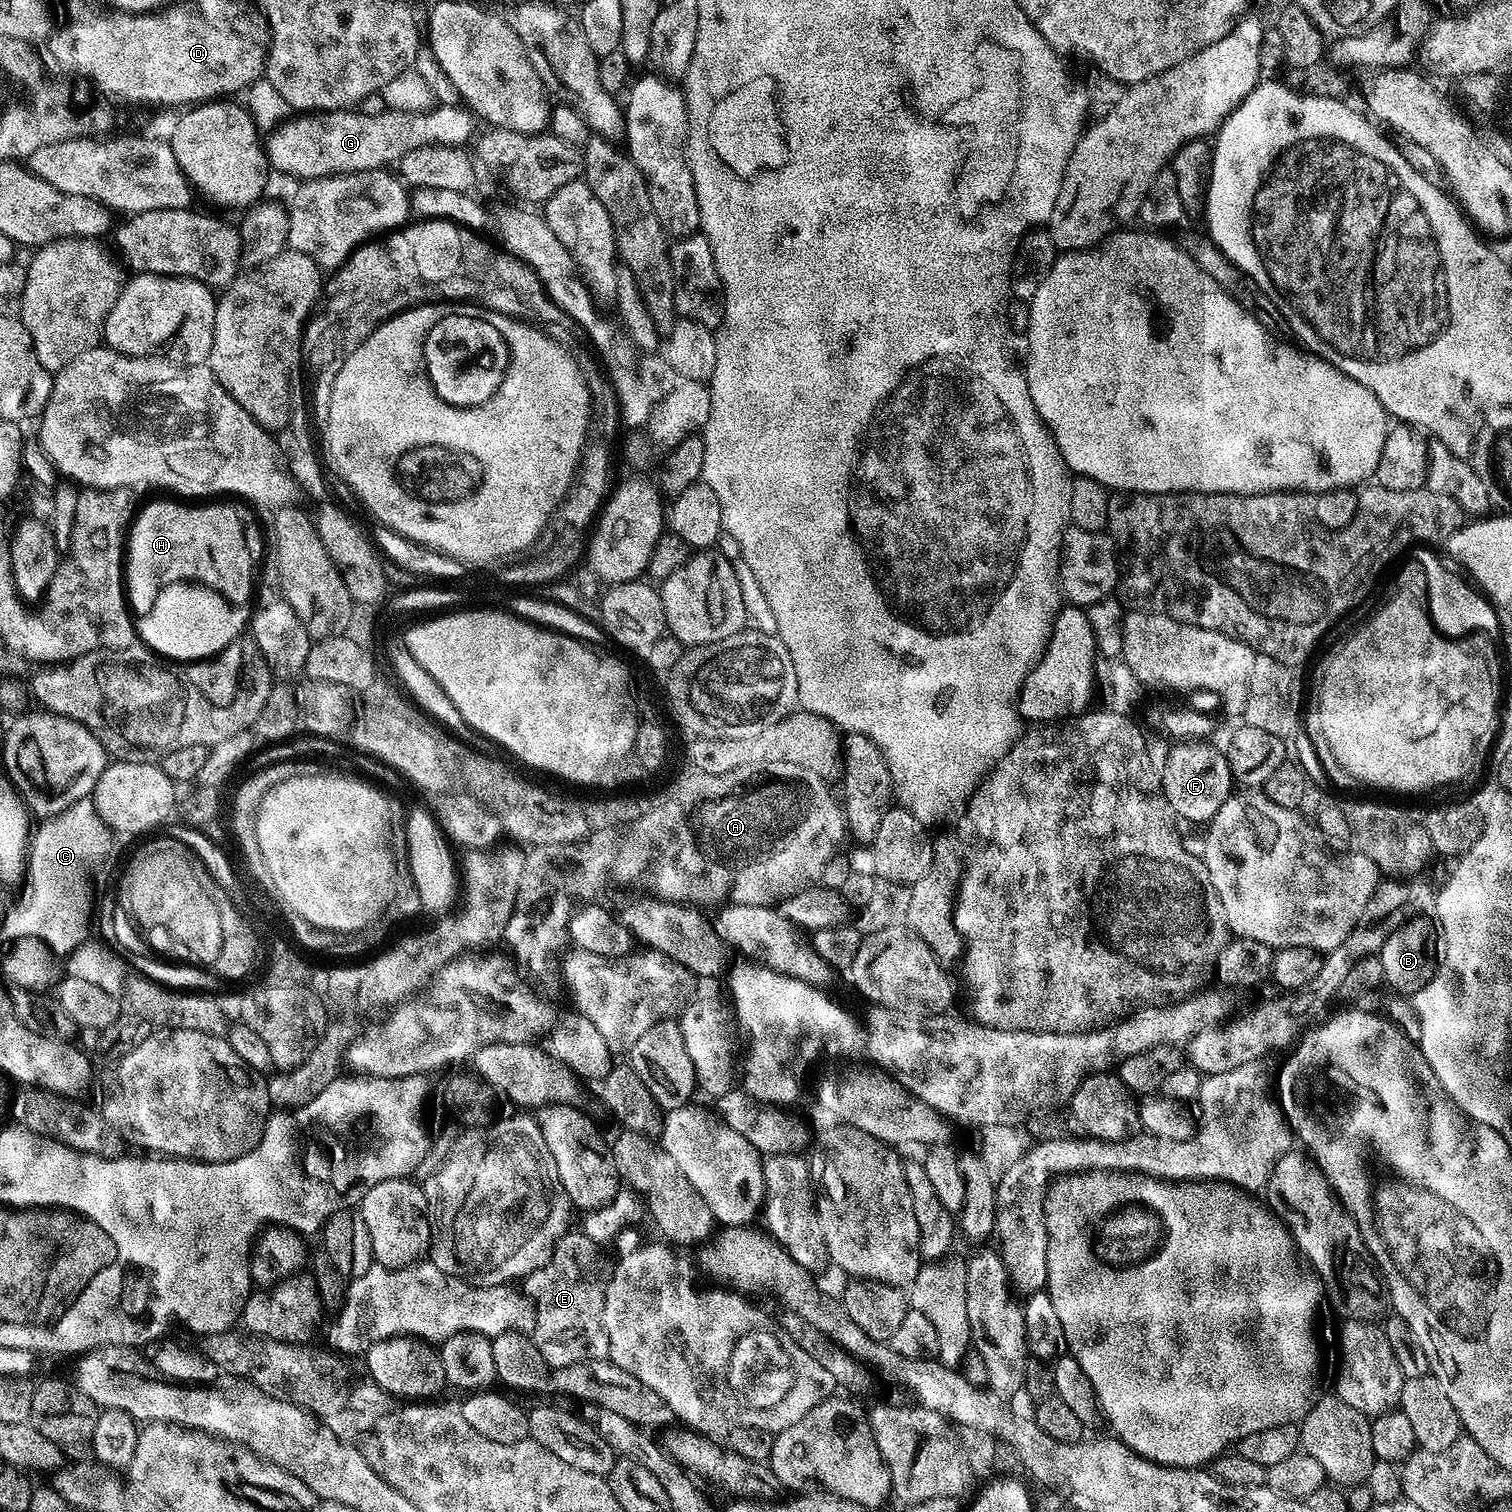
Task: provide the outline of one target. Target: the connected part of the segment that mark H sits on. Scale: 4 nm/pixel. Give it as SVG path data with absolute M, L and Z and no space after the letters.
M156 500L153 504L145 506L141 512L135 513L134 519L130 524L130 535L126 540L126 603L137 617L144 616L150 610L150 606L154 606L154 598L158 598L158 594L168 584L179 584L181 582L195 582L197 584L205 584L208 588L212 588L219 596L225 596L226 599L237 606L247 605L248 599L252 596L252 560L254 553L246 546L246 538L244 537L245 521L240 520L240 516L228 504L212 504L216 502L200 502L197 508L191 508L191 503L180 502L184 504L175 504L172 500Z

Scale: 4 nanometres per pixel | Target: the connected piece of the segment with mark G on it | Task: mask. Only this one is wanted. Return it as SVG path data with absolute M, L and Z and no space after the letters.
M440 106L433 107L430 112L393 112L387 110L386 112L375 115L374 117L367 117L358 110L341 110L339 112L313 112L311 114L296 114L291 118L279 124L278 127L273 128L266 136L266 157L268 159L271 171L273 173L281 172L284 176L297 176L297 181L303 182L306 180L320 180L324 176L345 176L351 172L369 172L375 168L384 170L389 166L395 165L401 156L405 156L410 150L414 150L418 146L426 144L455 144L457 146L467 145L467 140L473 139L472 136L472 120L474 116L467 107L459 106L460 108L440 108Z

